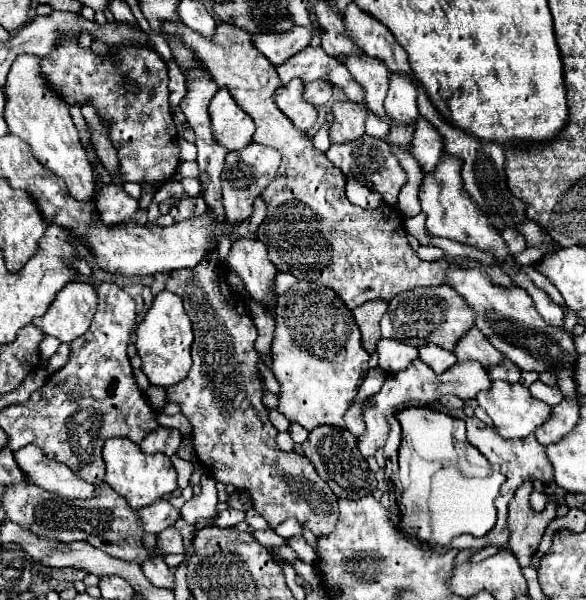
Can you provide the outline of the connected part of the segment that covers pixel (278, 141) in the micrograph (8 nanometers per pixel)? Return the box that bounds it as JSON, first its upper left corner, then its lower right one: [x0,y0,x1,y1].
[163,22,447,310]

